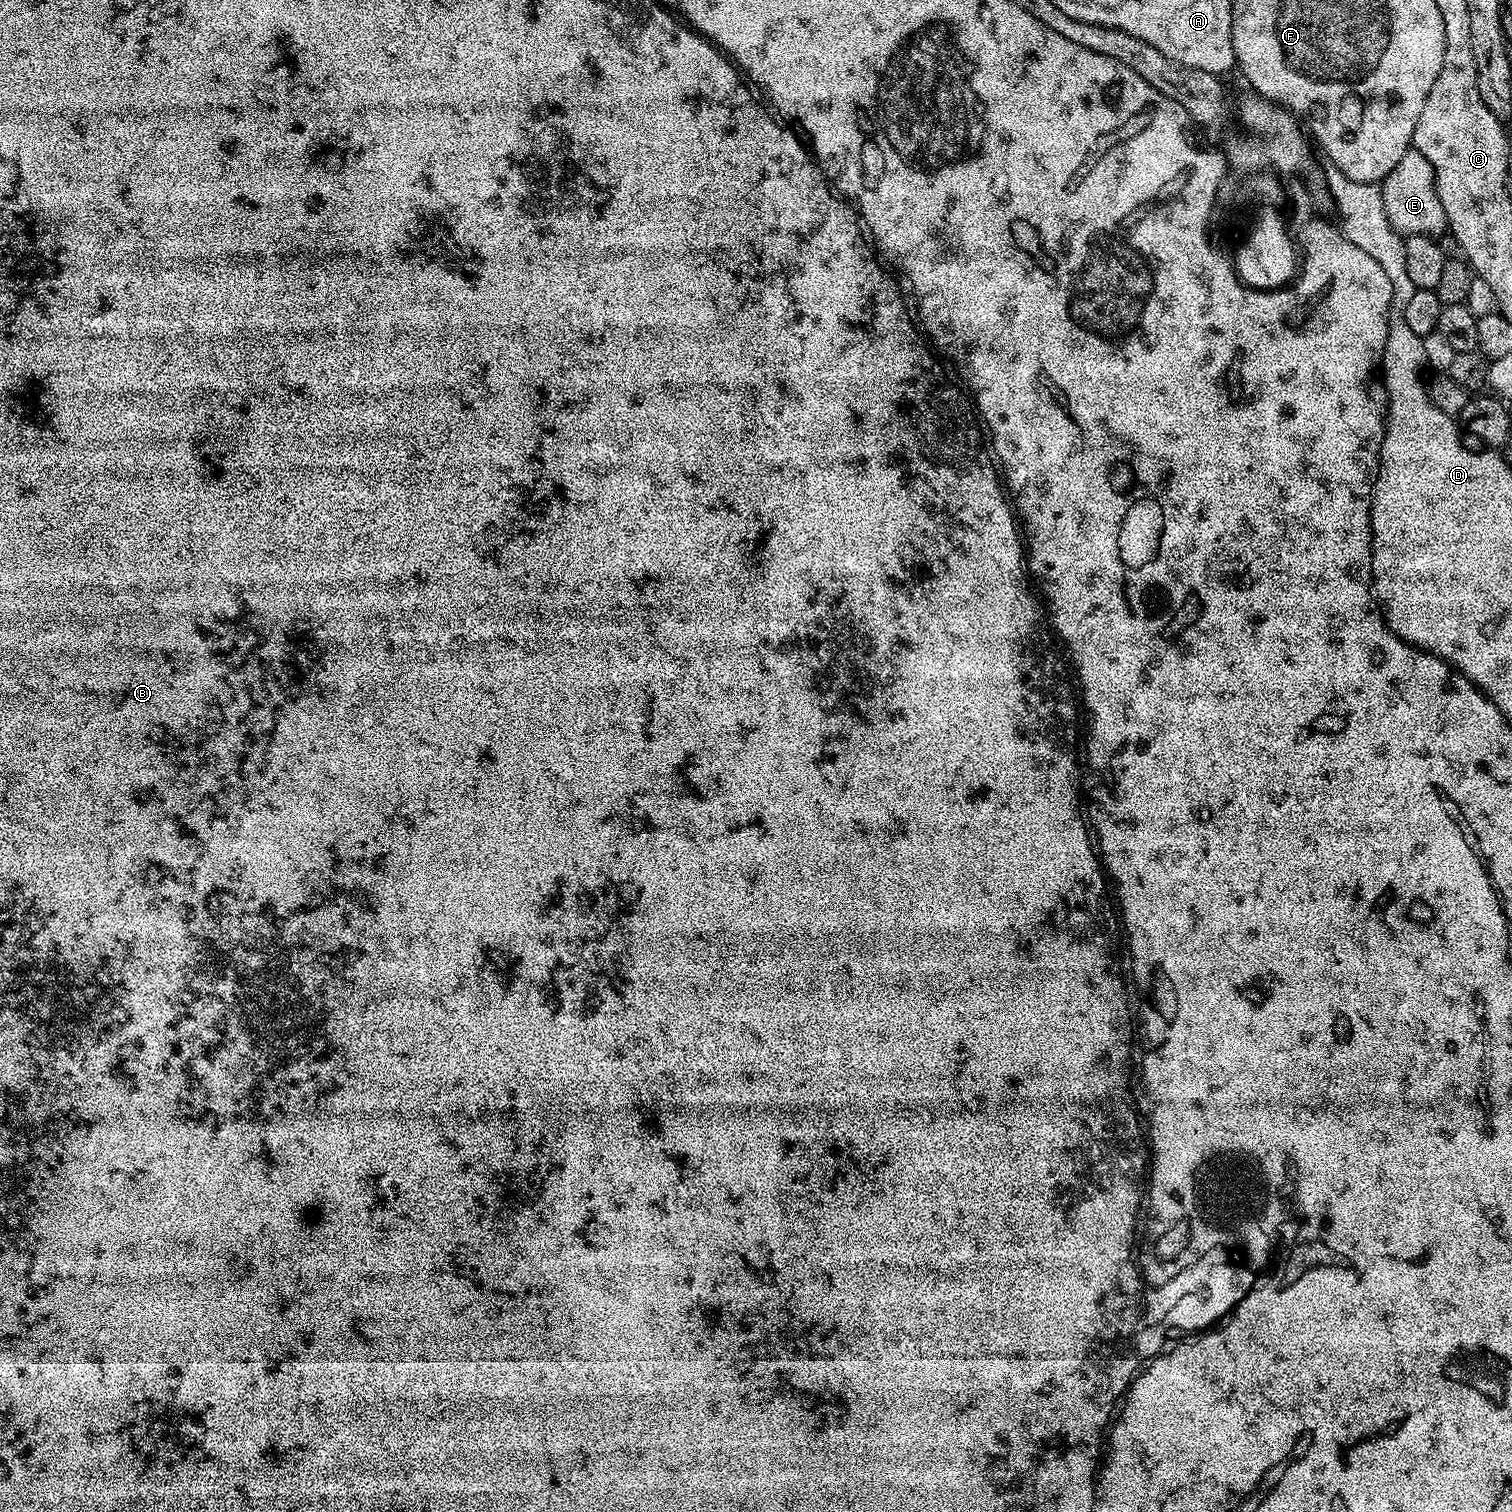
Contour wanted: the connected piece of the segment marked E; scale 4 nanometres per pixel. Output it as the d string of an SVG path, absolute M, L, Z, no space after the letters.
M1410 150L1402 154L1402 162L1390 170L1390 174L1379 185L1382 202L1385 203L1386 218L1390 218L1390 226L1401 236L1435 236L1441 235L1448 226L1448 219L1442 210L1442 202L1436 189L1436 175L1426 162L1424 155Z

